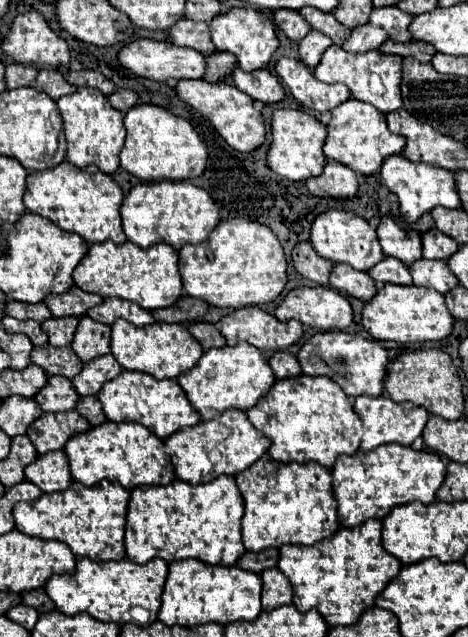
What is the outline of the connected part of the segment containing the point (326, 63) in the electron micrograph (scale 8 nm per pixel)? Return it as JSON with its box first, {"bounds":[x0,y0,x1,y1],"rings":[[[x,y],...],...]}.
{"bounds":[314,44,402,114],"rings":[[[332,44],[324,56],[318,68],[314,70],[316,78],[322,82],[342,82],[352,90],[352,96],[356,100],[368,102],[376,106],[380,112],[388,114],[402,106],[402,94],[400,94],[400,82],[402,82],[402,58],[392,54],[382,54],[378,50],[366,52],[366,54],[352,54],[346,52],[342,46]]]}

